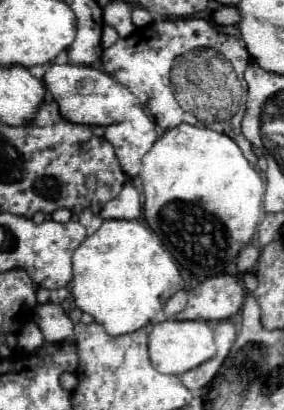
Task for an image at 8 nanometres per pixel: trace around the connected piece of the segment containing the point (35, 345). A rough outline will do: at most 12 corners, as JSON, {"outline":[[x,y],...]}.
{"outline":[[29,323],[19,337],[19,349],[35,353],[45,339],[35,323]]}

